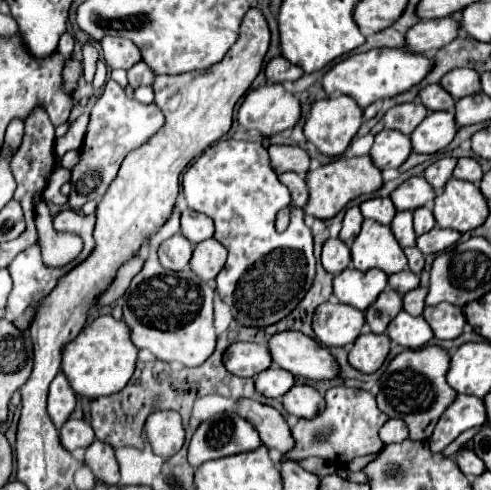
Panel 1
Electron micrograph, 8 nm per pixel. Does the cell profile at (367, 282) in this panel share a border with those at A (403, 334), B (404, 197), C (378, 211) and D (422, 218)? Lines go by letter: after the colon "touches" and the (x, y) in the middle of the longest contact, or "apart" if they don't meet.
A: apart
B: apart
C: apart
D: apart

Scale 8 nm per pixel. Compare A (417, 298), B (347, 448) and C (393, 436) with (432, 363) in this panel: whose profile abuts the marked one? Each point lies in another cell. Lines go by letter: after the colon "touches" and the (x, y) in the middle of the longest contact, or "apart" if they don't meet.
A: apart
B: touches (379, 408)
C: touches (404, 424)

